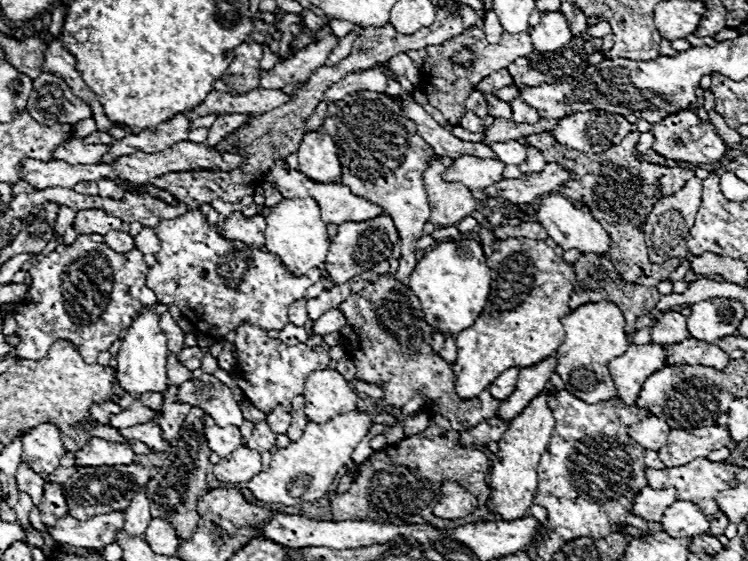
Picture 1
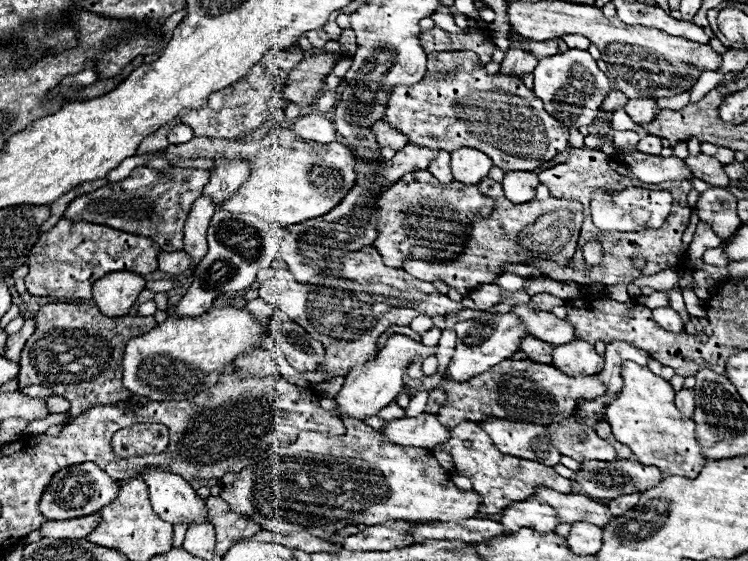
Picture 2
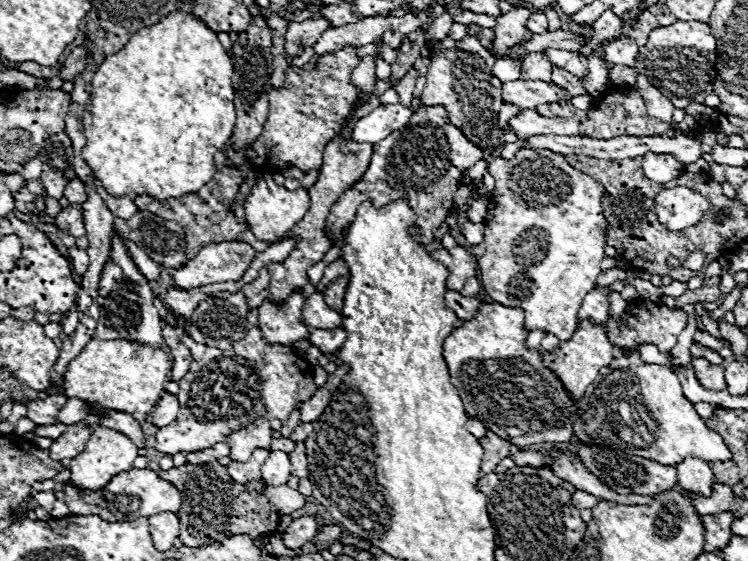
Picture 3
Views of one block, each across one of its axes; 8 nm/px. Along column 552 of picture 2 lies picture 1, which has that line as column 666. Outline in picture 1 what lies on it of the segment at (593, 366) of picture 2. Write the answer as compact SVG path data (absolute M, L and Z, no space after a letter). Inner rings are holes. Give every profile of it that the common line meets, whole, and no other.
M630 344L620 358L614 358L608 364L612 380L616 380L618 398L622 398L626 406L632 406L636 402L648 374L654 374L656 370L668 366L666 356L668 354L662 344Z

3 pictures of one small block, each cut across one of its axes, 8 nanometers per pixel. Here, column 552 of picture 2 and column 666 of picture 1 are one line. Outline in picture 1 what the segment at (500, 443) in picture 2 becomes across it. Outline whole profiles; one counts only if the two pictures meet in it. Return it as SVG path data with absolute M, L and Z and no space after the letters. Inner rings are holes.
M706 426L694 430L672 430L668 436L668 446L658 452L658 458L666 466L684 466L694 458L704 458L712 450L732 448L732 436L728 426Z

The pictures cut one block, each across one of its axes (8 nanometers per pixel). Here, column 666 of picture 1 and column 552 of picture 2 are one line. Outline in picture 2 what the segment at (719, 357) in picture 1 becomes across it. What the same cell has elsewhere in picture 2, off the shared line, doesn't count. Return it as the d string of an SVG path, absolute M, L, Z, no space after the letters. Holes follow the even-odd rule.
M526 336L522 340L522 346L520 346L522 352L528 354L530 360L534 362L542 362L542 364L552 364L552 350L554 346L548 344L548 342L542 342L538 338L532 338L532 336Z

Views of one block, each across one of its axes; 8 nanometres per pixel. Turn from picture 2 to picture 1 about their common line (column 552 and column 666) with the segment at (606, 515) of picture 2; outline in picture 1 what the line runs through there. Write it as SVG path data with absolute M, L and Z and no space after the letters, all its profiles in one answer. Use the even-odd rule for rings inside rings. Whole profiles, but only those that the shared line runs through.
M646 486L644 490L640 490L640 494L634 500L632 506L632 514L642 516L650 522L660 522L664 516L664 510L676 502L676 490L668 488L668 490L652 490L650 486Z

